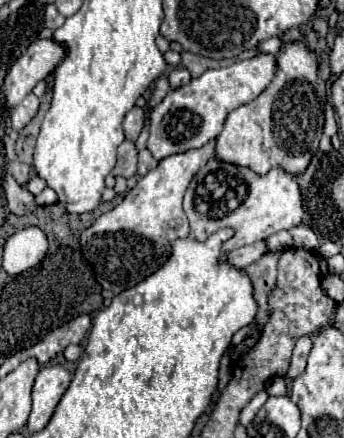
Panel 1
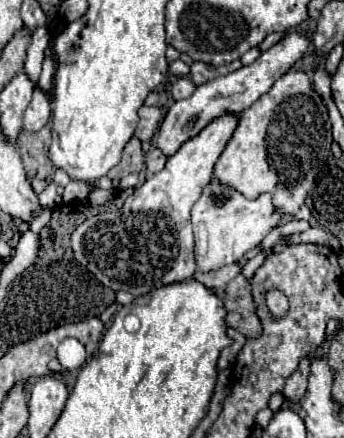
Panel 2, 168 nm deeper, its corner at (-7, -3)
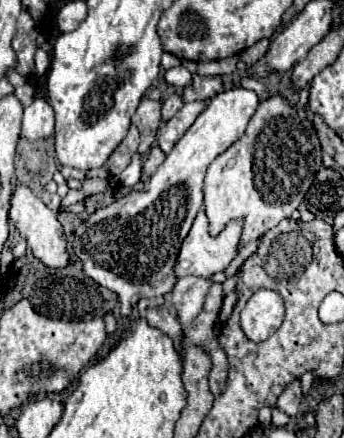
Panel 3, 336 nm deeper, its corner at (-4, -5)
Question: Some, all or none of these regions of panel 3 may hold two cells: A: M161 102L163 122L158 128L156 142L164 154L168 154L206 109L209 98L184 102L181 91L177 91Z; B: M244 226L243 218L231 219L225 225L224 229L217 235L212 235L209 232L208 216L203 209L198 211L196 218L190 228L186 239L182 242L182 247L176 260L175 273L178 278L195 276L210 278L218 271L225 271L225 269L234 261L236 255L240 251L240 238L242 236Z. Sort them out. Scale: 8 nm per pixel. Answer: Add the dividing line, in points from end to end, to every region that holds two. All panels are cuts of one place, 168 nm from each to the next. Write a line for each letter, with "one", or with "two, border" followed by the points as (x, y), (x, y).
A: two, border (184, 102), (171, 117), (163, 122)
B: one

